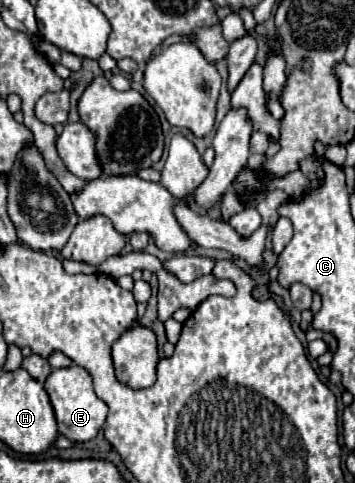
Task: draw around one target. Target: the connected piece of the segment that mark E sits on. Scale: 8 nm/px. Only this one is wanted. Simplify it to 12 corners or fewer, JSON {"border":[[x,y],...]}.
{"border":[[82,366],[46,378],[58,432],[88,442],[108,406]]}

